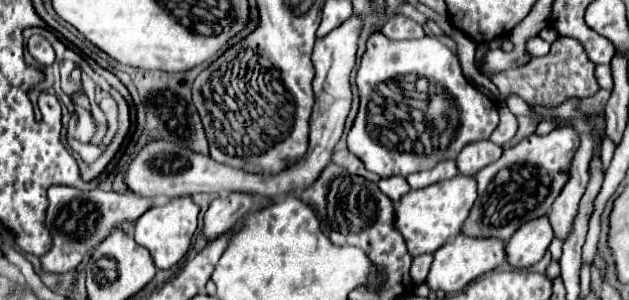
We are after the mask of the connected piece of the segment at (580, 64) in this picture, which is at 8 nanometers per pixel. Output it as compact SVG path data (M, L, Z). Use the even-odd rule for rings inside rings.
M560 37L556 43L552 43L550 53L546 57L532 59L528 65L516 69L494 73L490 81L500 89L502 97L516 93L528 105L542 105L542 107L558 107L566 99L584 99L600 89L594 77L594 63L586 59L586 53L582 53L578 41L568 37Z

